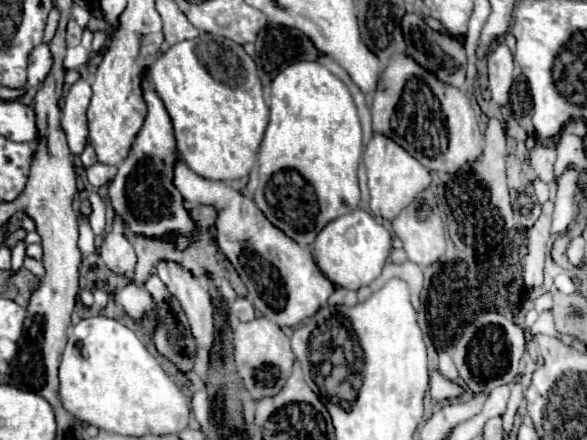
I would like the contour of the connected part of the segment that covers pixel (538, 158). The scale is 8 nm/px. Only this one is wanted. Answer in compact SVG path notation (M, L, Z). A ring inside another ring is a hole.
M534 145L530 149L530 159L532 167L538 173L540 181L554 181L554 161L556 161L556 147L546 147L546 145Z

